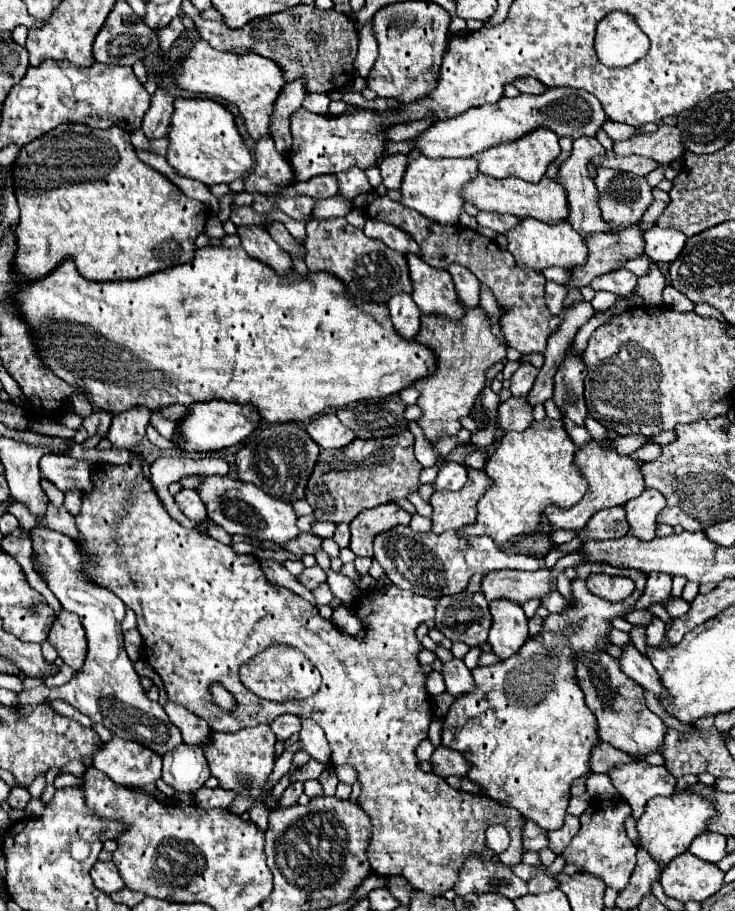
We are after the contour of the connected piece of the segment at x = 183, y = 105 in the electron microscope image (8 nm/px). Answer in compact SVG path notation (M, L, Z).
M179 97L175 99L173 107L175 111L171 117L171 131L167 135L167 163L179 175L211 187L215 183L231 183L251 171L253 157L233 123L233 115L223 105L209 99Z

